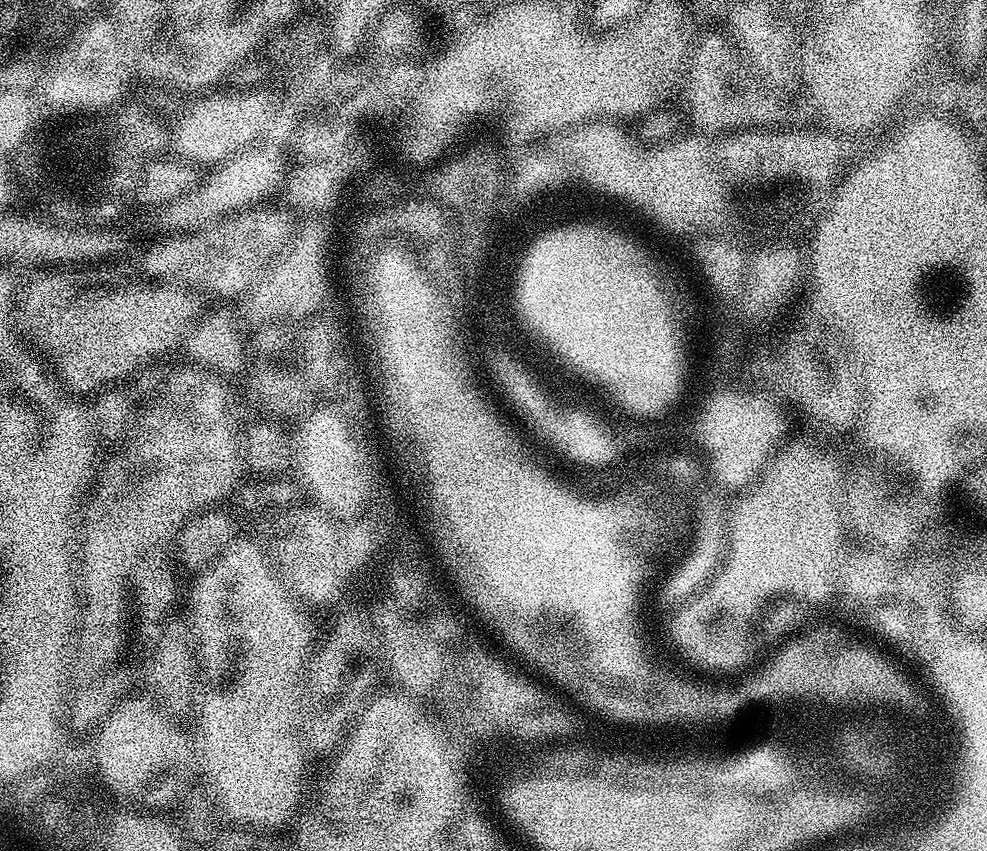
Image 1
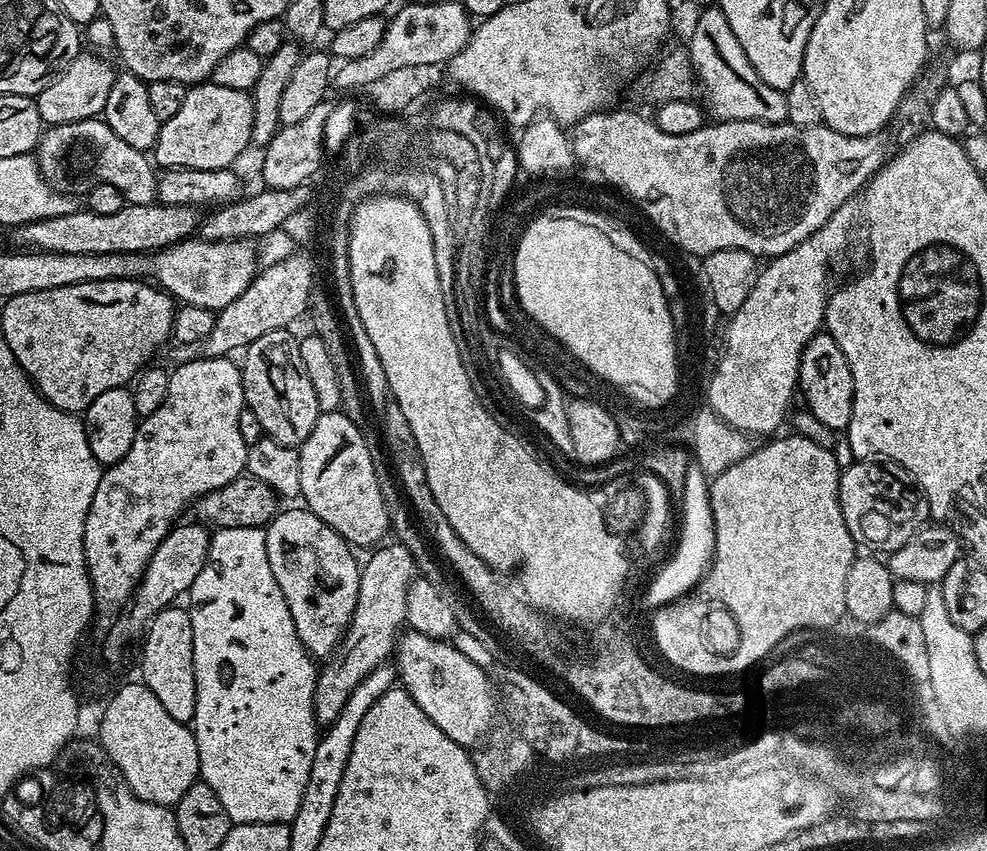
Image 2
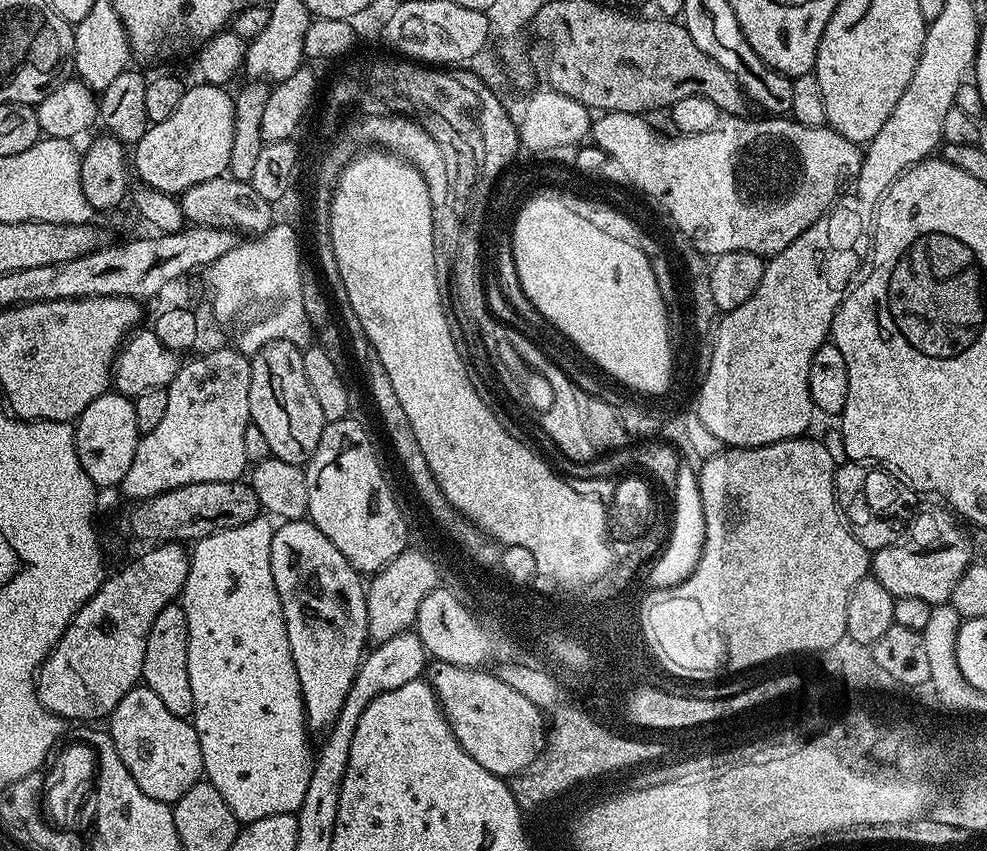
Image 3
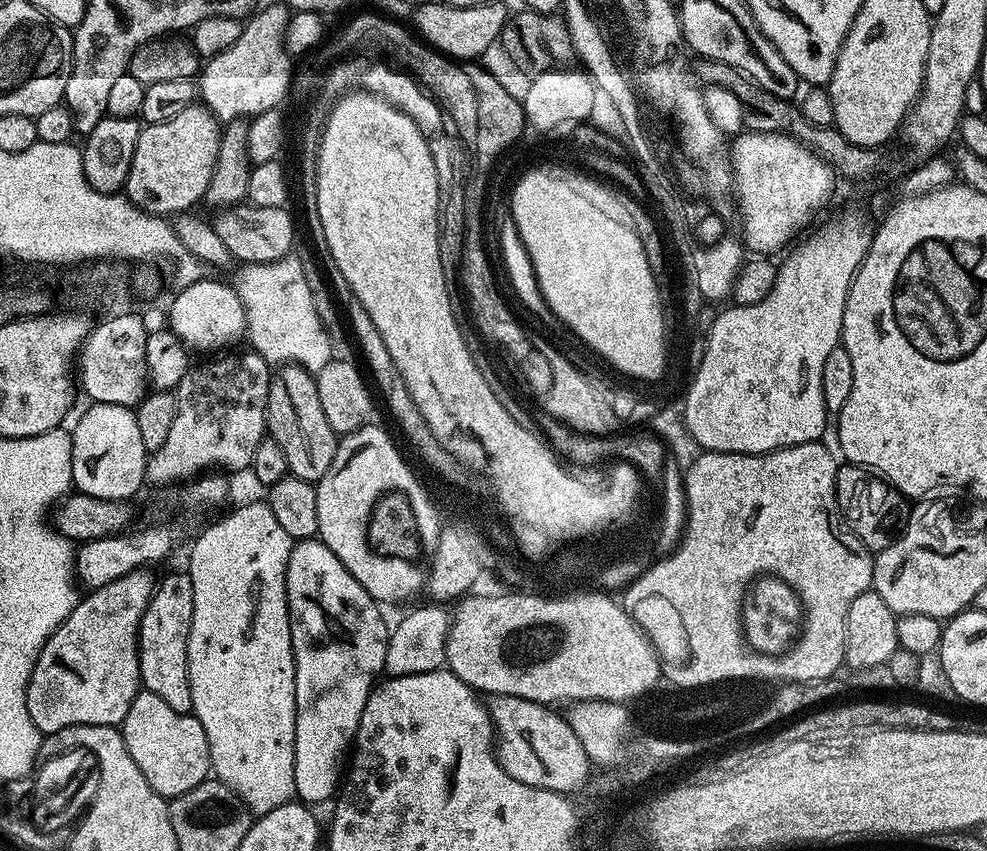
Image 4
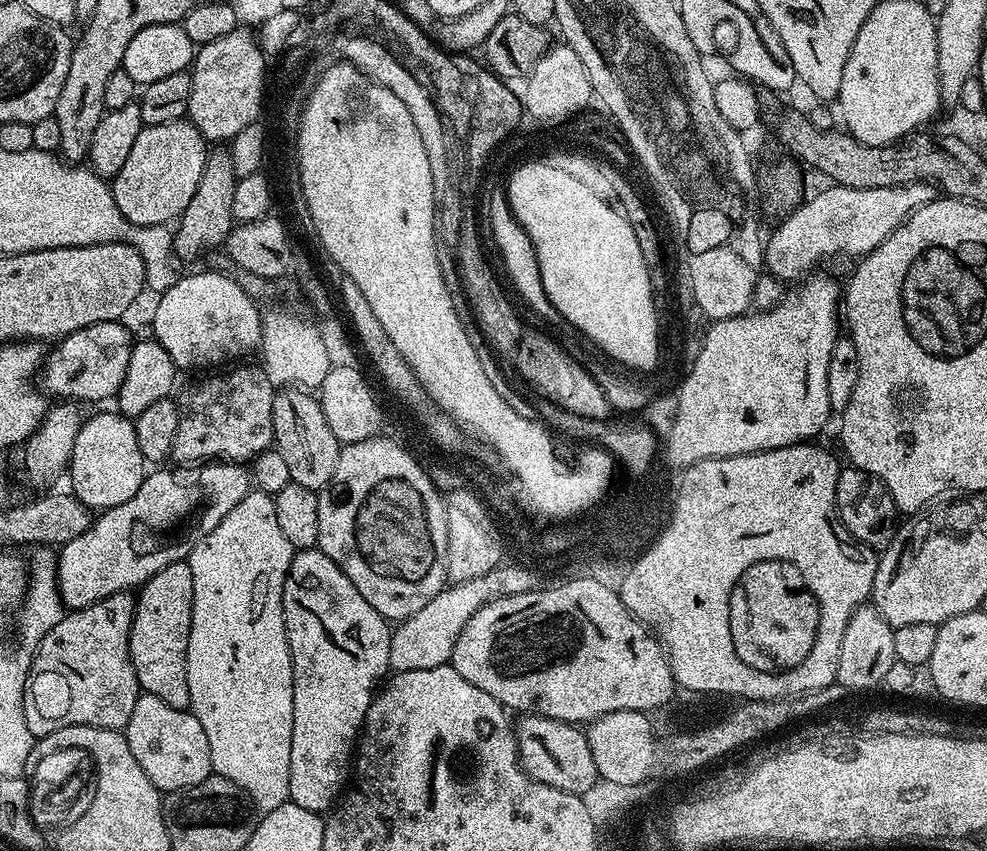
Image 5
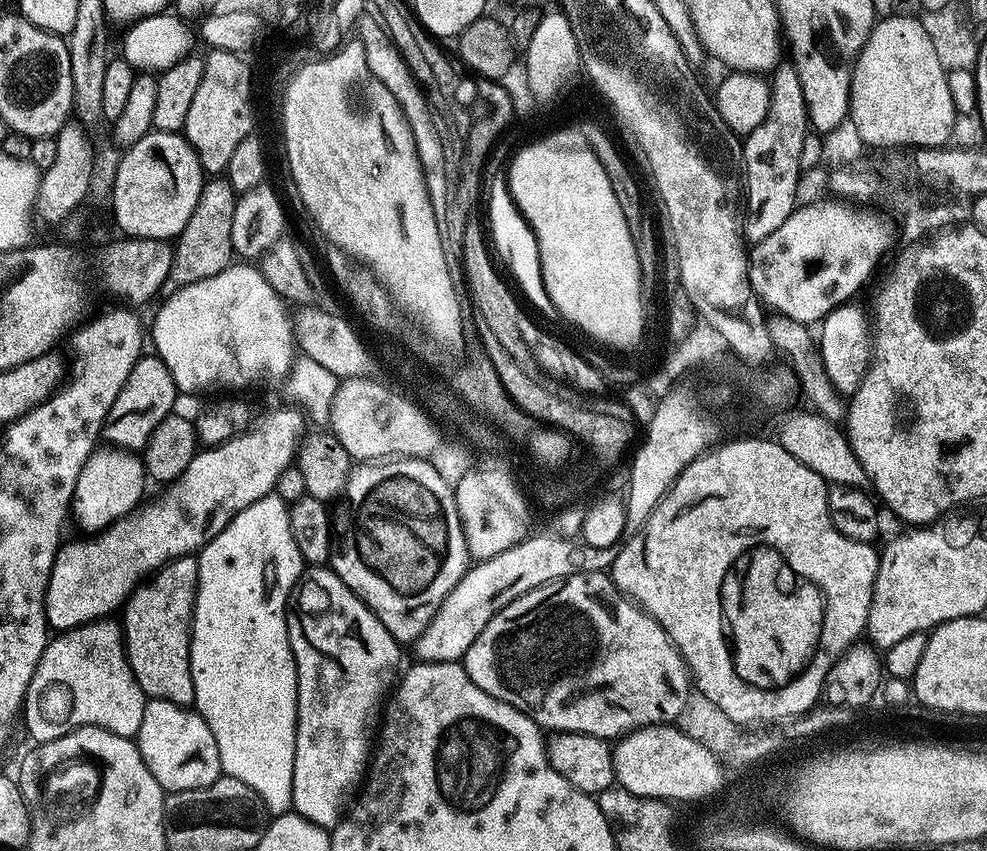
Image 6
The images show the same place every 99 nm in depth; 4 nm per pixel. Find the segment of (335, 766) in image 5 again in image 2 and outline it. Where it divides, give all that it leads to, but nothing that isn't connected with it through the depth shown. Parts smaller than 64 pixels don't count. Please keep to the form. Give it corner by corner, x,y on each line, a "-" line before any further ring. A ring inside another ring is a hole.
307,507
292,508
289,512
277,511
275,518
266,526
266,554
270,558
270,566
274,570
274,578
286,598
286,606
290,610
290,618
294,618
294,630
302,642
302,646
313,658
331,657
340,644
340,637
348,628
350,618
354,614
354,606
358,598
361,565
356,564
357,553
348,541
342,539
326,522
322,522
309,512

